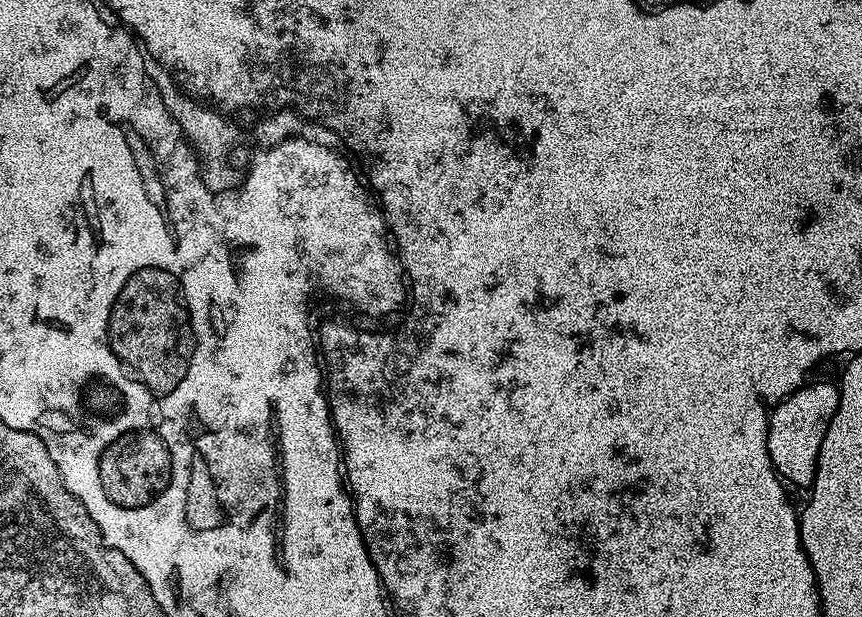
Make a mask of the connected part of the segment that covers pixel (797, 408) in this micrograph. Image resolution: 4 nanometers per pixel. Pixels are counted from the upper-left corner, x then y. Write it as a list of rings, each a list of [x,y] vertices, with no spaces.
[[[806,386],[791,392],[768,413],[768,453],[781,480],[796,488],[811,489],[816,477],[818,454],[822,438],[832,421],[832,408],[836,408],[836,392],[832,388]]]

